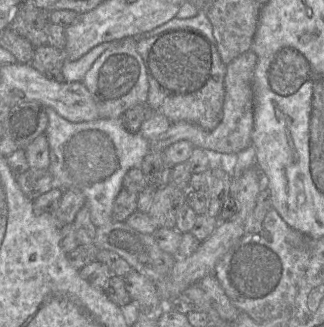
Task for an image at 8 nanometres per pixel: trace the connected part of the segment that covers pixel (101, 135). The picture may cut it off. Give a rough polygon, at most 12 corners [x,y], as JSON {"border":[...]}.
{"border":[[46,107],[53,188],[78,189],[95,227],[150,141],[121,118]]}

